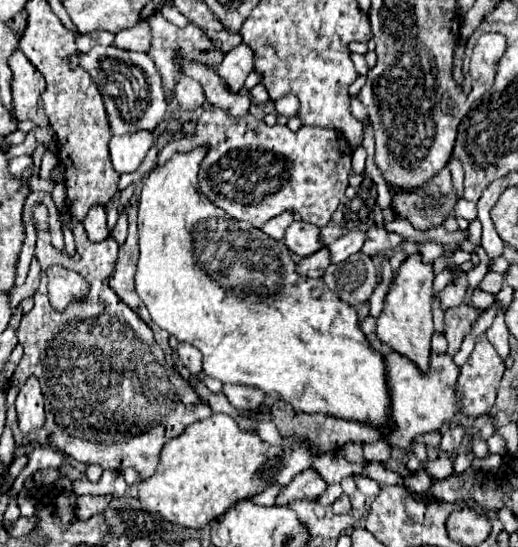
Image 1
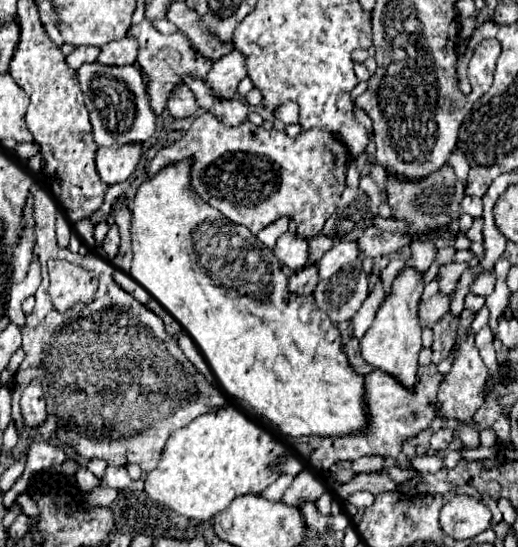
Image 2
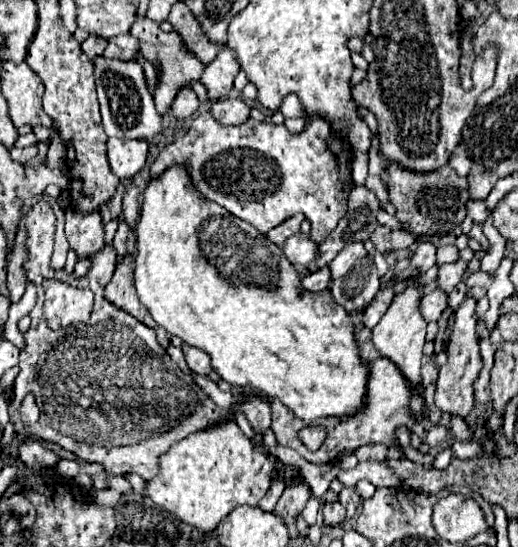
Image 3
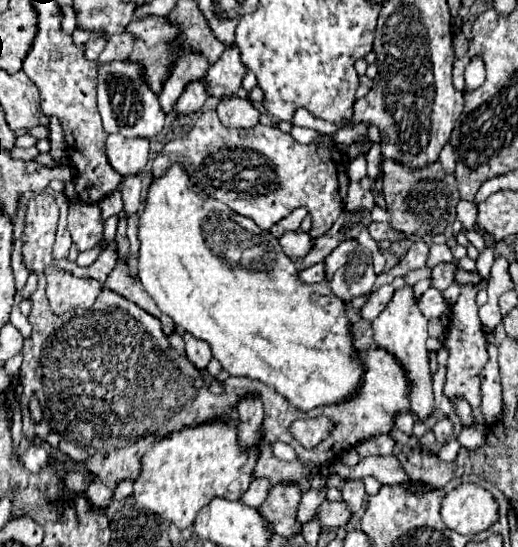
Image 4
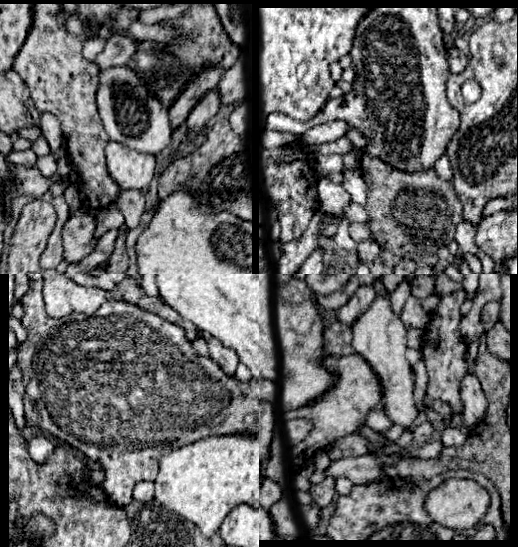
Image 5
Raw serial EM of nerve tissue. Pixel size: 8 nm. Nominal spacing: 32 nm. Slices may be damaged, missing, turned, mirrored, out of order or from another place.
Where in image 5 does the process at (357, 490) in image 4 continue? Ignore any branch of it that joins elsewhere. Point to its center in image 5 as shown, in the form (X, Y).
(323, 492)

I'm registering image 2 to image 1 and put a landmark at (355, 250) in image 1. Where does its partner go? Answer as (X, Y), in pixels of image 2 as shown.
(347, 260)

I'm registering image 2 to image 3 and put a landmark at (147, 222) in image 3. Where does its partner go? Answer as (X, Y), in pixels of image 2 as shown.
(139, 228)

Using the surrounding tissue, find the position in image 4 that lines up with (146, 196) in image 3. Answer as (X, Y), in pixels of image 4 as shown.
(148, 190)

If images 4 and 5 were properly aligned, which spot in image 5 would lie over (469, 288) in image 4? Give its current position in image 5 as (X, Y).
(453, 297)

